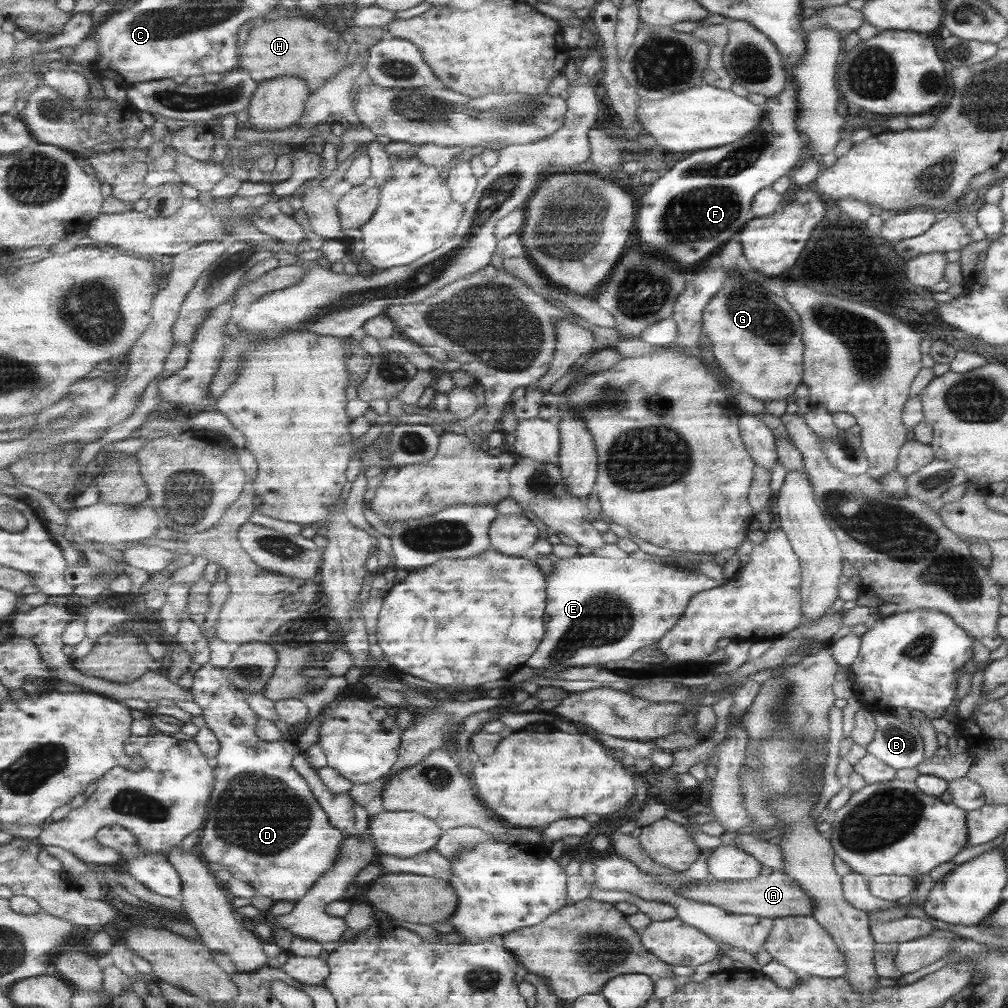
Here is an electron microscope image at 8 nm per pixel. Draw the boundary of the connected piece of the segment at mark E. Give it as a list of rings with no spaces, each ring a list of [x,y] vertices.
[[[576,554],[554,563],[551,576],[547,576],[551,620],[547,622],[547,634],[537,648],[537,654],[533,654],[533,658],[527,662],[531,669],[565,672],[570,668],[627,661],[644,646],[659,643],[681,621],[685,608],[692,602],[695,594],[719,586],[714,579],[694,569],[671,567],[663,560],[655,562],[655,558],[639,556],[641,555],[628,554],[626,557],[614,559]]]

